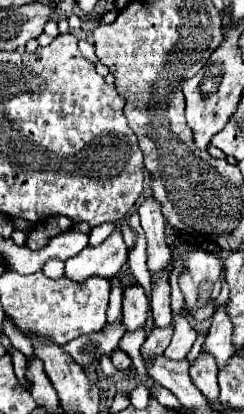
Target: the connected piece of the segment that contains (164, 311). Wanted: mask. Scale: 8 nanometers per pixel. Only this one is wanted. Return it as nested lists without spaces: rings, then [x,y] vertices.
[[[172,264],[152,278],[152,302],[150,304],[152,304],[152,314],[154,314],[154,328],[168,328],[172,324],[170,284],[168,284],[170,270],[172,270]]]

